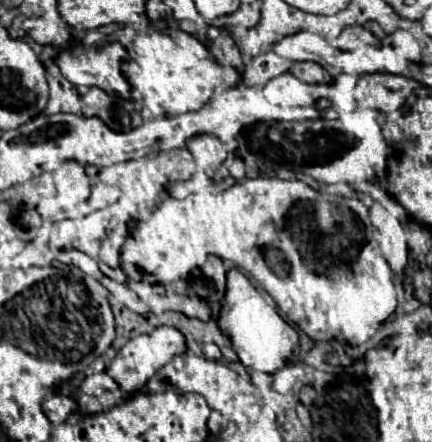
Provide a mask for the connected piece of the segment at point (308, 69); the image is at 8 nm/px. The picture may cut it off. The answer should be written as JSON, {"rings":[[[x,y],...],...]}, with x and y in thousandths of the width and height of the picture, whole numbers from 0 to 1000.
{"rings":[[[678,140],[669,163],[711,190],[743,190],[743,186],[757,186],[757,176],[766,176],[757,158],[748,158],[725,140]]]}

